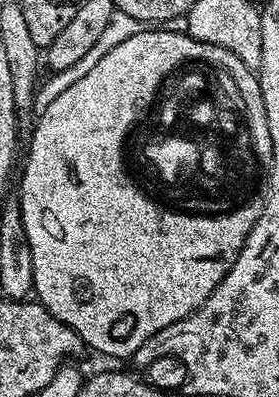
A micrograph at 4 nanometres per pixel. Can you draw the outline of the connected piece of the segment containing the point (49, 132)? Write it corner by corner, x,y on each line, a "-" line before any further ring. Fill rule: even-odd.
149,26
139,34
131,34
131,38
127,38
127,42
119,42
119,46
115,46
115,50
103,54
103,58
99,58
99,62
95,62
94,68
87,70
87,78
79,78
74,91
59,94
59,98
55,98
55,102
51,102
51,106
40,109
39,115
36,117
37,125
33,128
33,137
29,140
29,157
26,160
24,157
23,160
25,173
21,176
19,203
27,242
31,246
33,292
39,303
52,316
59,318
59,322
71,326
71,330
75,330
75,334
79,334
81,343
86,349
94,348
95,351
102,352
105,356
132,358
135,350
139,350
139,346
143,346
143,342
147,342
147,338
151,338
151,334
155,334
159,330
171,326
171,322
179,322
179,318
187,318
192,312
199,310
199,306
203,306
203,302
207,302
207,298
211,298
211,294
217,289
219,282
223,282
223,278
231,270
235,258
239,258
239,250
243,246
243,242
247,242
247,234
251,234
257,221
257,212
253,210
240,210
235,214
217,218
207,215
192,216
191,214
172,213
163,210
161,206
150,203
149,200
144,200
141,196
137,196
137,192
133,192
133,188
129,188
129,185
125,184
125,176
121,176
121,155
119,155
122,141
121,132
125,131
129,120
133,120
133,116
137,115
137,108
141,108
141,104
145,104
144,99
151,94
152,87
156,87
156,79
160,79
160,75
164,71
168,71
173,65
178,65
180,61
215,57
211,50
207,50
207,42
189,42
189,36
186,40
171,44
171,33
171,30
167,30
163,26

